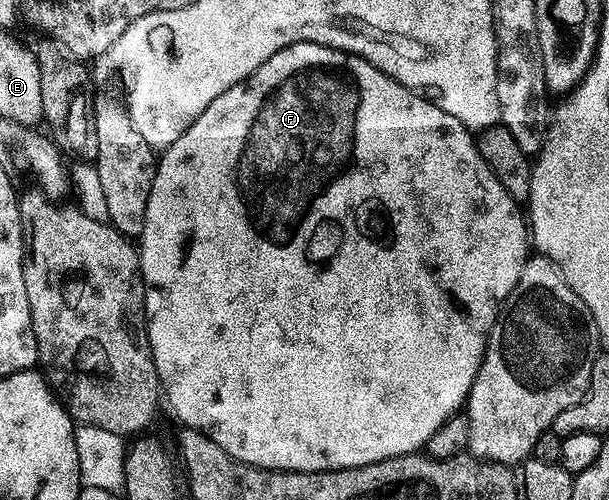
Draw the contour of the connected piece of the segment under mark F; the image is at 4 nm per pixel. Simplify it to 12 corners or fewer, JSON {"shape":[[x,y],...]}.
{"shape":[[301,41],[157,158],[146,333],[265,469],[417,453],[532,249]]}

